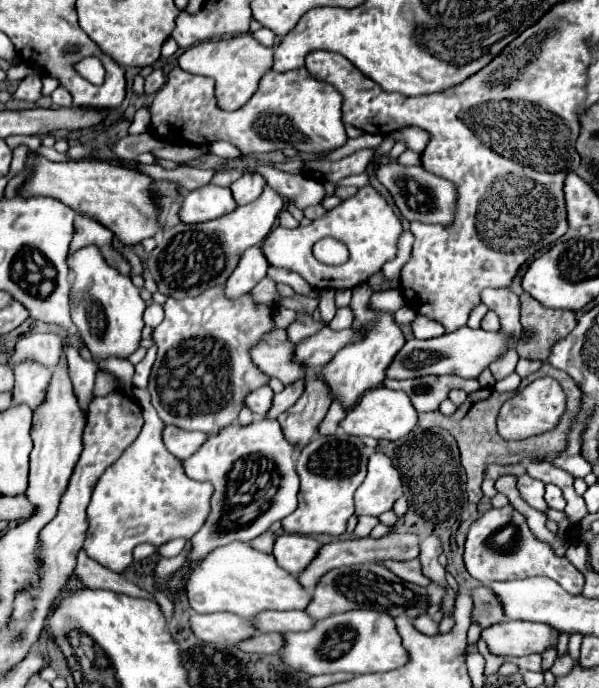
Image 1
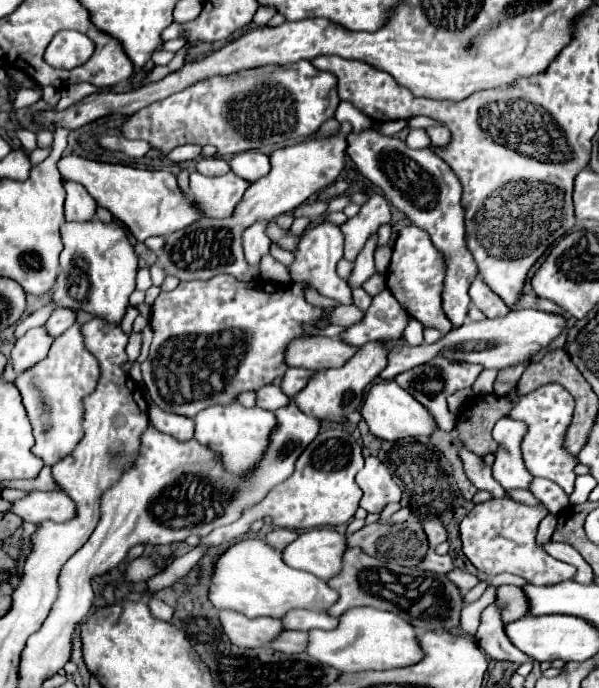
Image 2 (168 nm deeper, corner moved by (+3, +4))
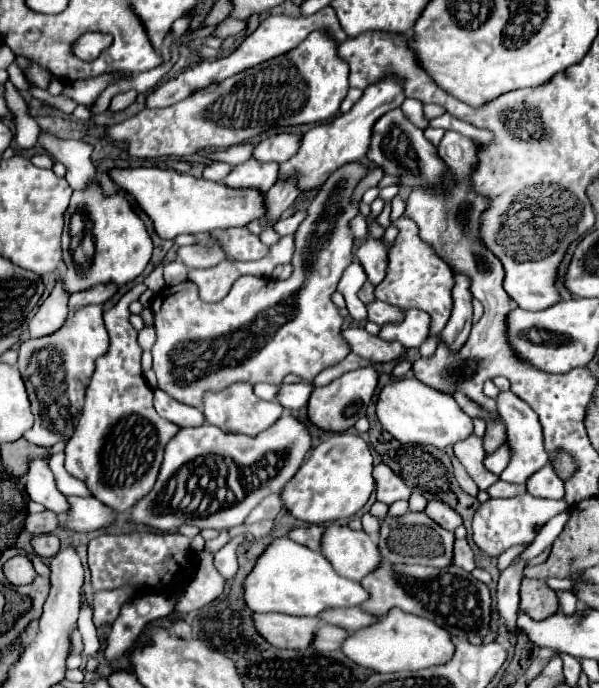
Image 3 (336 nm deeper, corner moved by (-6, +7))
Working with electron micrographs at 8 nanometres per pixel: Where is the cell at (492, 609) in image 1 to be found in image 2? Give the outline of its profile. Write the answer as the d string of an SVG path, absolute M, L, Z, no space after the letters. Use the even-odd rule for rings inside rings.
M499 586L495 602L501 608L501 618L505 624L519 620L521 616L527 616L525 592L519 586Z

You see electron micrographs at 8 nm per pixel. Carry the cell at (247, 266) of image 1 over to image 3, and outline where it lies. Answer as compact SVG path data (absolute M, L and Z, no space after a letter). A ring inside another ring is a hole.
M282 179L276 181L276 185L266 193L266 213L264 213L264 221L276 221L280 219L280 215L296 201L298 197L298 187L294 187L294 179Z

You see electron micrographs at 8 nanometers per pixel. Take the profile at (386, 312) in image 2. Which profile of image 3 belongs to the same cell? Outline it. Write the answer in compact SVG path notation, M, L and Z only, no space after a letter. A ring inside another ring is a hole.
M402 309L404 319L398 323L386 323L380 327L384 341L398 341L404 347L420 347L428 337L430 317L420 309Z

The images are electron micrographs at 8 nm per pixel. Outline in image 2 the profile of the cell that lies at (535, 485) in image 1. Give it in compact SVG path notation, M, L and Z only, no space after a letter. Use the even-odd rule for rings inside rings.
M503 416L493 428L493 438L499 444L499 450L495 452L493 478L505 490L527 488L533 480L529 470L525 468L521 454L521 438L525 436L525 430L525 422L513 420L509 416Z

